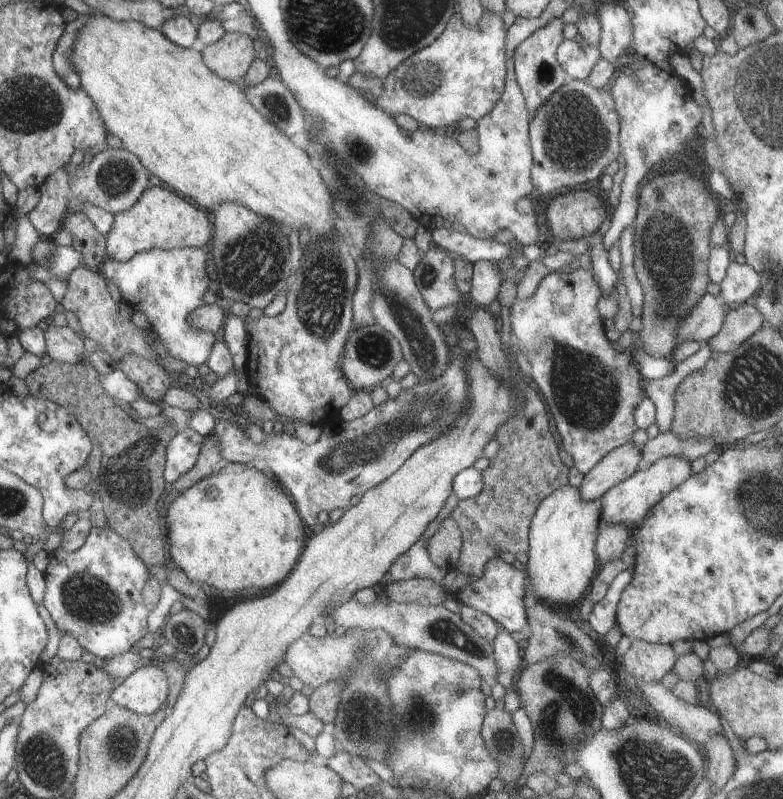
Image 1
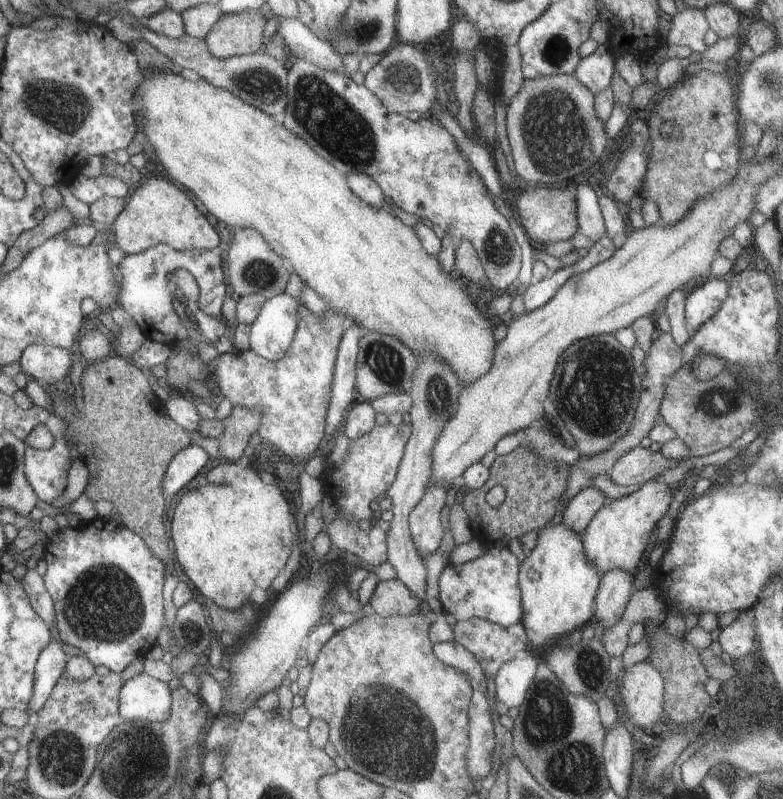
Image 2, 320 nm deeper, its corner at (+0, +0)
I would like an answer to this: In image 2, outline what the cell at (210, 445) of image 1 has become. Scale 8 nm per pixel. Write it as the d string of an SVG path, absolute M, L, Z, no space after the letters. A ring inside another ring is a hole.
M233 406L232 414L224 419L224 432L218 436L218 457L234 463L244 455L250 436L260 426L260 410Z

